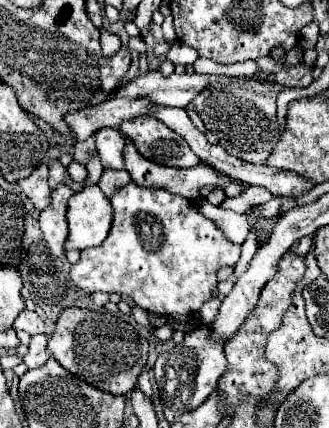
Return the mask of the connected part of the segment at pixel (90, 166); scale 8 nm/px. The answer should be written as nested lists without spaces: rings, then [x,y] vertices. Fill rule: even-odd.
[[[92,155],[92,157],[90,157],[90,161],[86,163],[86,169],[88,169],[88,181],[86,181],[86,183],[88,183],[88,185],[98,183],[98,179],[100,179],[100,175],[102,175],[102,171],[104,171],[98,155]]]

